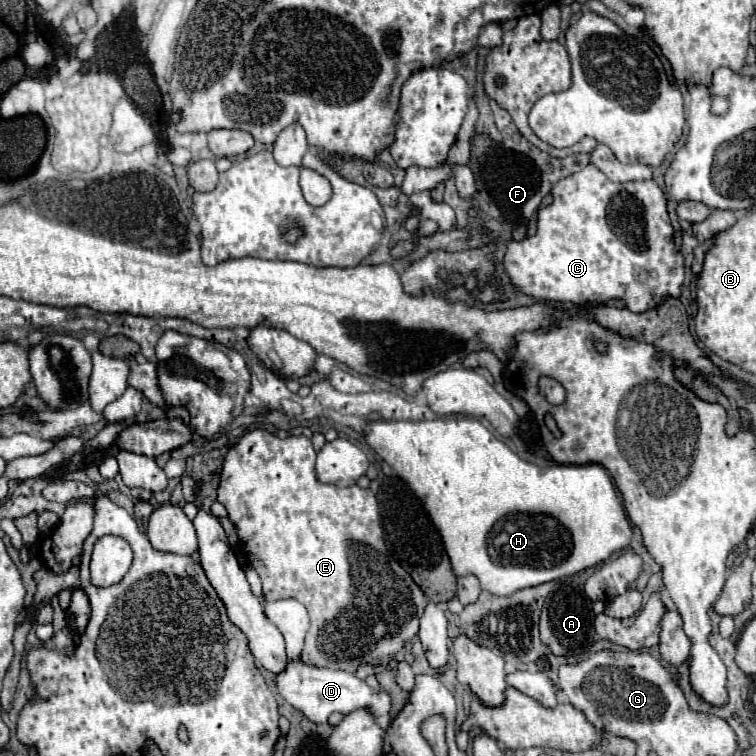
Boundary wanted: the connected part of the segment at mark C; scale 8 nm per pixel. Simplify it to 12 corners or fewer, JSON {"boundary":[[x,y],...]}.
{"boundary":[[562,178],[502,266],[522,294],[680,298],[664,190]]}

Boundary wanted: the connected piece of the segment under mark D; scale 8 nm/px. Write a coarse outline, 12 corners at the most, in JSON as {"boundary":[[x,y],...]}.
{"boundary":[[288,660],[278,694],[308,720],[370,708],[390,726],[390,696],[350,672]]}

